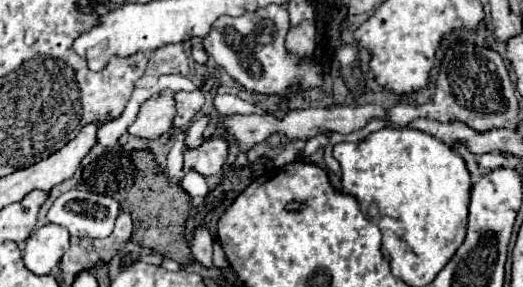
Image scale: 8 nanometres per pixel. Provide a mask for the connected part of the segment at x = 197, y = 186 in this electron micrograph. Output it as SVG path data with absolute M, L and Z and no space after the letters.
M189 171L183 181L181 181L181 187L193 197L193 199L203 199L207 193L209 193L209 187L207 187L207 181L203 175L195 173L195 171Z

